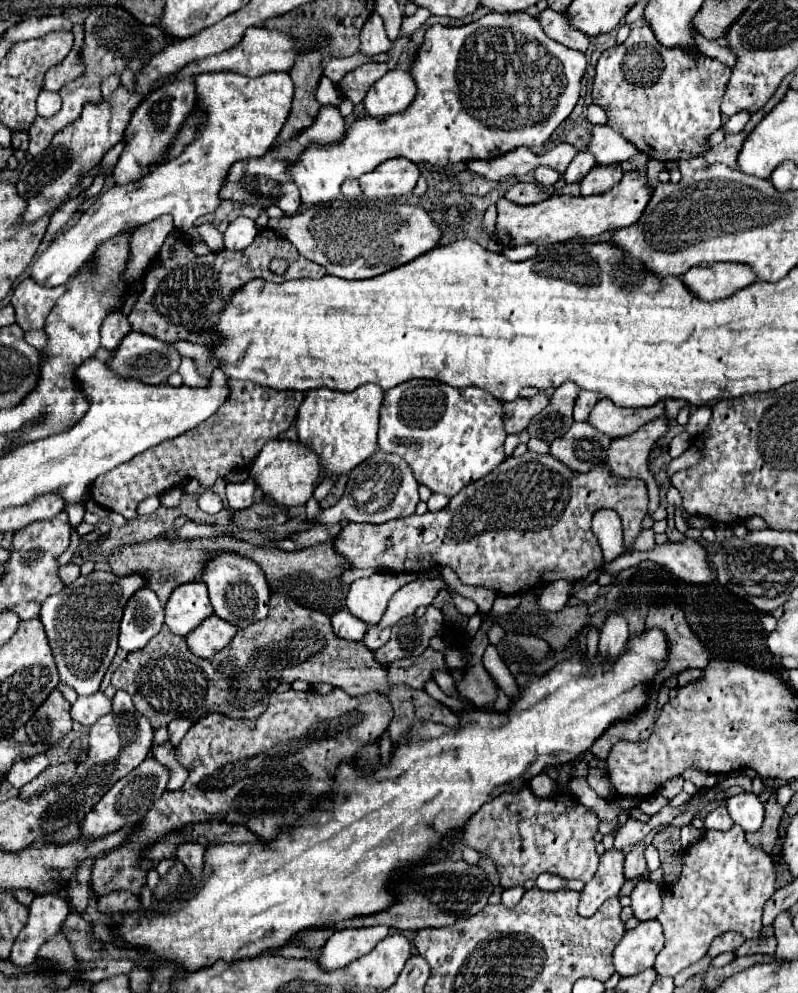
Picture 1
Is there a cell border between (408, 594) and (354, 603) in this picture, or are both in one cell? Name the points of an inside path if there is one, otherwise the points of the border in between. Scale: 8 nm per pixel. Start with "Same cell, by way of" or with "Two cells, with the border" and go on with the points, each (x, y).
Two cells, with the border (376, 625), (387, 610), (389, 599), (403, 585), (416, 581), (420, 576)

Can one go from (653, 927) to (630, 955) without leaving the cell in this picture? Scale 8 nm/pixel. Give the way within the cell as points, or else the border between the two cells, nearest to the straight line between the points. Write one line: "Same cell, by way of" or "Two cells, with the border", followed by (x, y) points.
Same cell, by way of (641, 951)

